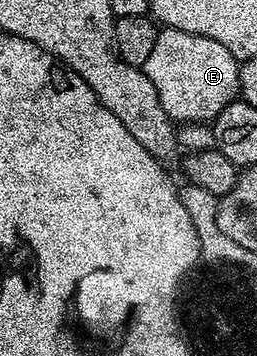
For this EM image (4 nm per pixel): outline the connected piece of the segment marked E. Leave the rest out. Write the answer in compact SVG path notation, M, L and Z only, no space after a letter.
M174 27L162 28L156 37L155 46L143 66L145 76L159 94L160 104L169 119L183 125L209 123L211 119L224 112L225 107L234 102L240 94L240 62L219 41L211 37L202 37L195 33L186 33Z

